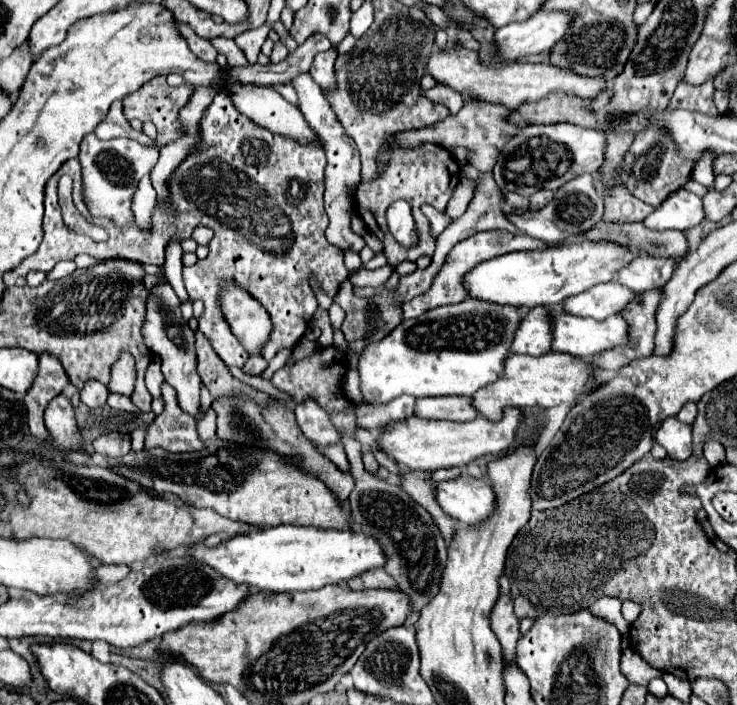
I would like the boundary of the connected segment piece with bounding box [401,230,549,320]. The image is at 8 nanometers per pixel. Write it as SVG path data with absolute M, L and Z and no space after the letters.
M505 230L477 232L477 234L469 236L467 240L459 242L459 244L451 250L451 254L449 254L447 260L445 260L445 266L443 266L441 272L435 276L433 286L431 286L425 294L421 294L421 296L417 296L417 298L401 304L403 320L421 316L423 312L427 312L427 310L431 310L431 308L437 308L437 306L463 302L463 300L467 298L467 292L465 292L465 288L463 288L463 276L465 276L473 266L477 266L479 262L489 260L489 258L495 258L495 256L501 256L501 254L509 254L509 252L513 252L513 250L543 250L543 248L549 248L549 244L545 244L545 242L541 242L541 240L537 240L537 238L529 238L529 236L525 236L525 234L521 234L521 236L519 236L519 234L509 234L509 232L505 232Z

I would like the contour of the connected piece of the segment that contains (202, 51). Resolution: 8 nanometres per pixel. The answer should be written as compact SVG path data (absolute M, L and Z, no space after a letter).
M177 22L177 30L179 30L179 34L187 40L191 52L193 52L197 58L201 58L203 62L215 62L217 50L211 46L209 40L197 36L189 26L185 26L185 24L181 24L181 22Z

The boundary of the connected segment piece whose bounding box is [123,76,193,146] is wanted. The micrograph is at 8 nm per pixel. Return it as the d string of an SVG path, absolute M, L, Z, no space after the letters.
M157 76L153 80L149 80L145 86L141 86L141 90L135 90L133 94L127 94L123 98L123 114L127 120L139 118L141 122L153 122L157 128L157 144L165 146L167 142L175 140L179 136L179 124L177 124L177 114L179 110L187 104L187 100L191 98L193 88L191 86L179 86L179 88L171 88L165 82L165 76Z

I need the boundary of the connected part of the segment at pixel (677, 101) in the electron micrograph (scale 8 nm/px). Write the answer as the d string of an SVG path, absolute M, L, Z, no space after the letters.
M713 80L703 82L701 86L689 86L687 82L681 82L671 98L669 108L689 108L689 110L699 110L703 114L717 114L717 108L713 104Z

